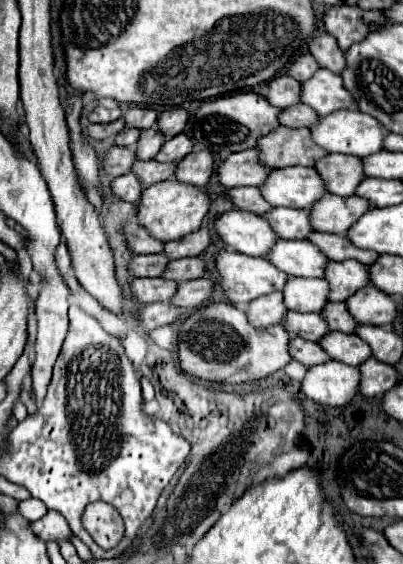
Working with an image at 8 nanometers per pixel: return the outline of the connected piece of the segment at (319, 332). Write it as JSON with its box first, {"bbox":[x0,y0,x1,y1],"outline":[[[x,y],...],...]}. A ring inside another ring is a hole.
{"bbox":[286,312,330,342],"outline":[[[288,312],[286,314],[286,330],[294,332],[306,340],[314,340],[318,342],[320,338],[324,338],[330,328],[326,326],[326,318],[322,318],[322,314],[302,314],[302,312]]]}

